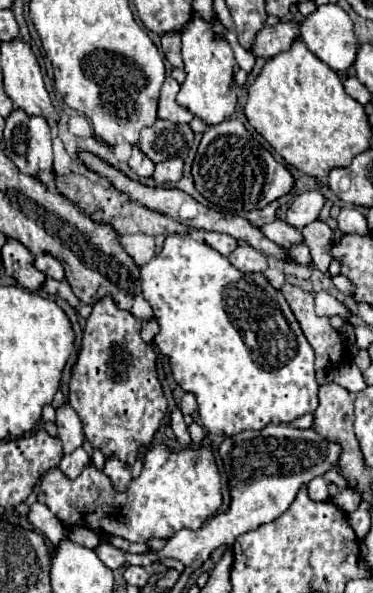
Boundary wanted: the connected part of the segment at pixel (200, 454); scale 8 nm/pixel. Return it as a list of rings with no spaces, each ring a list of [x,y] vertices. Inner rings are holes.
[[[156,443],[144,457],[140,477],[132,479],[126,491],[116,491],[104,471],[92,463],[76,479],[66,477],[56,467],[42,477],[38,503],[44,503],[64,527],[72,527],[72,519],[82,519],[84,527],[96,535],[118,535],[130,543],[138,543],[152,537],[170,539],[180,529],[198,531],[222,507],[222,481],[210,445],[188,445],[172,451],[164,443]]]

